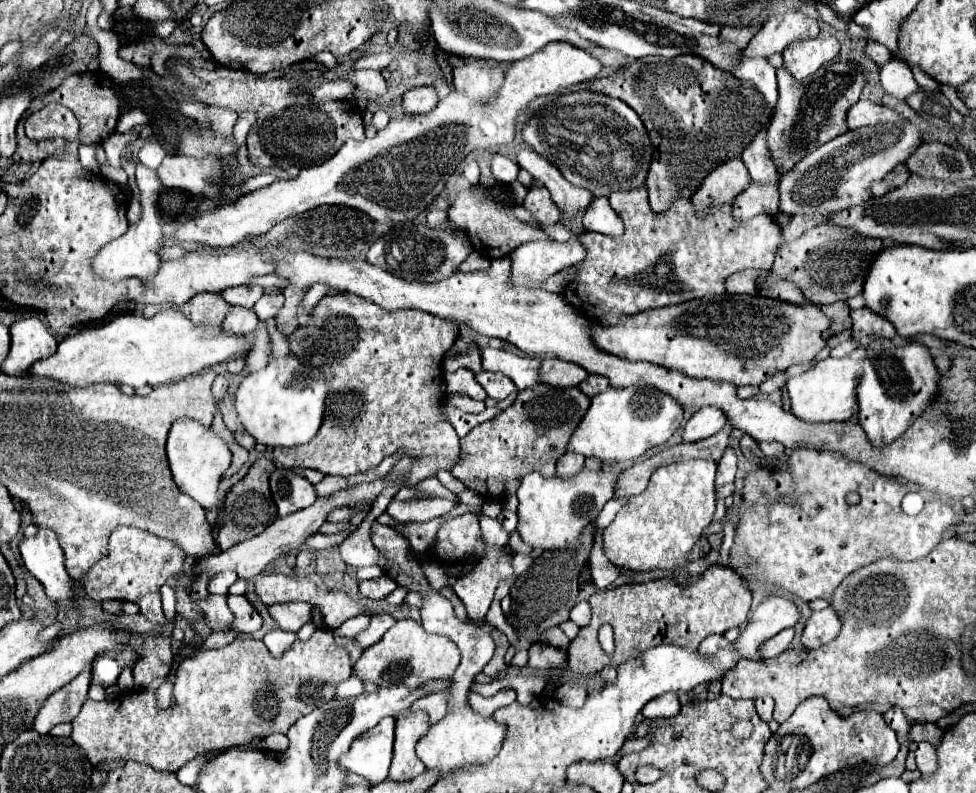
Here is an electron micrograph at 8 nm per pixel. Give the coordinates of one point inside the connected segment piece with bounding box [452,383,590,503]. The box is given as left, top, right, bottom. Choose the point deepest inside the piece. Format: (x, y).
(529, 436)

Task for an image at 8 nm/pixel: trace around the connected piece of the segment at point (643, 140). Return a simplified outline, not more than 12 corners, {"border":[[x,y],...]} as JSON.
{"border":[[566,93],[524,141],[594,197],[642,187],[652,145],[624,101]]}

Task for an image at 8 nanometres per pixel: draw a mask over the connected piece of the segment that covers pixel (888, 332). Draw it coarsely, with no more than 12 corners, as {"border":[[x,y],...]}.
{"border":[[868,307],[852,309],[852,337],[896,337],[894,325]]}

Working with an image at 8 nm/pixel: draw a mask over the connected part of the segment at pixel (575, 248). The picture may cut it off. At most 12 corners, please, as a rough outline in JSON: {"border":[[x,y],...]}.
{"border":[[578,233],[568,243],[540,239],[512,253],[512,283],[536,289],[580,263]]}

